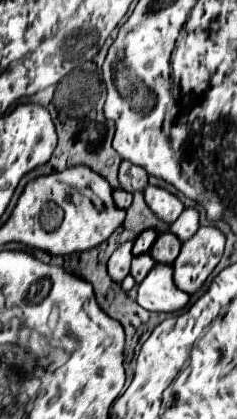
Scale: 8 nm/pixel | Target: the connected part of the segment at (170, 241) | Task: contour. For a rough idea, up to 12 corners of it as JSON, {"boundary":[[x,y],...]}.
{"boundary":[[160,233],[150,255],[156,263],[172,265],[182,241]]}

